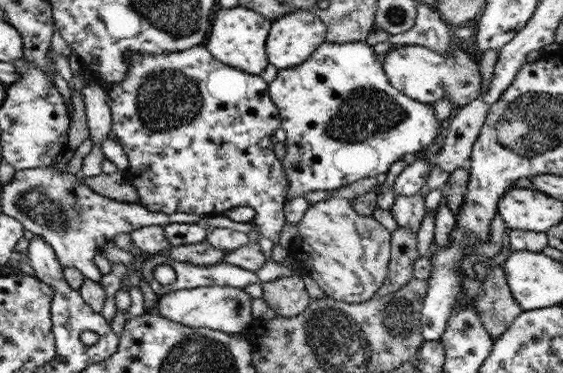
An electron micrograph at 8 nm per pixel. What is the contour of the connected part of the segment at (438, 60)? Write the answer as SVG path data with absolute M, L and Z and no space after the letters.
M453 38L451 53L442 55L422 45L405 45L394 47L383 55L383 72L392 87L421 104L436 105L446 98L452 100L454 110L458 110L480 97L482 78L479 65L470 58L465 50L465 43Z

